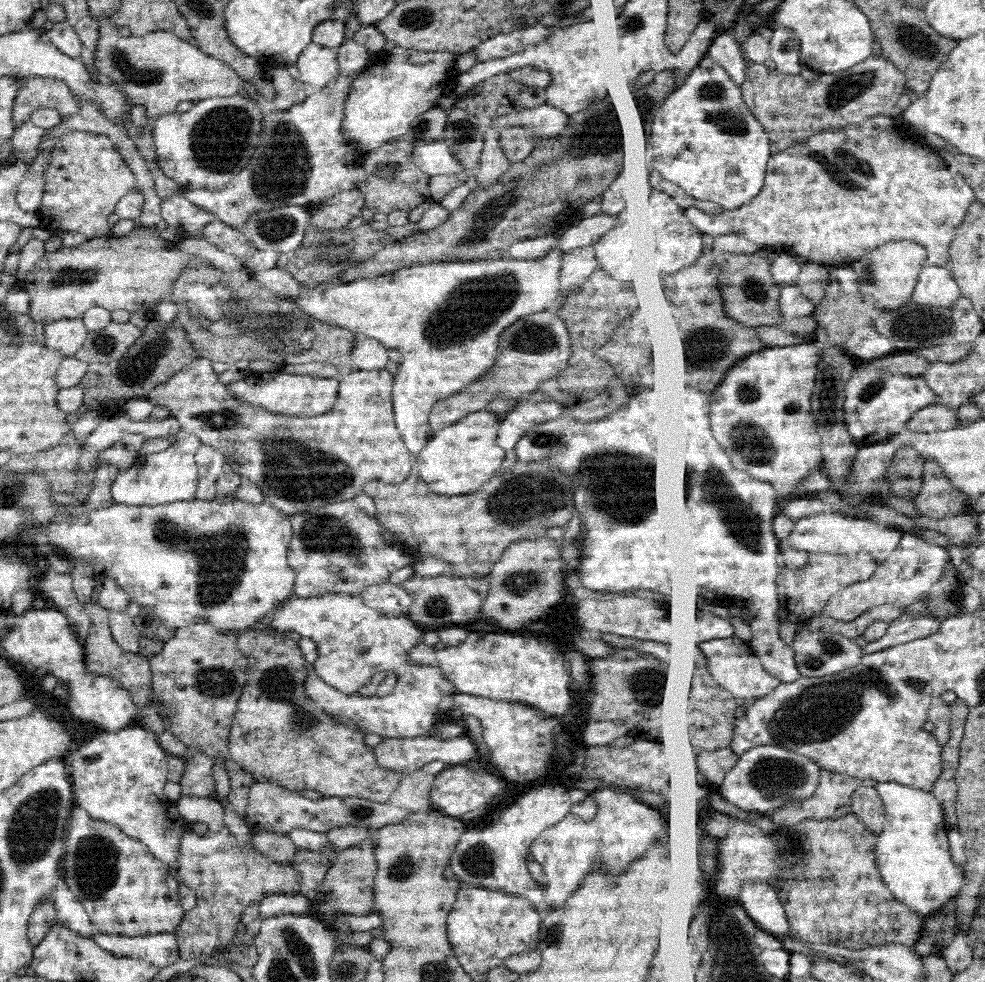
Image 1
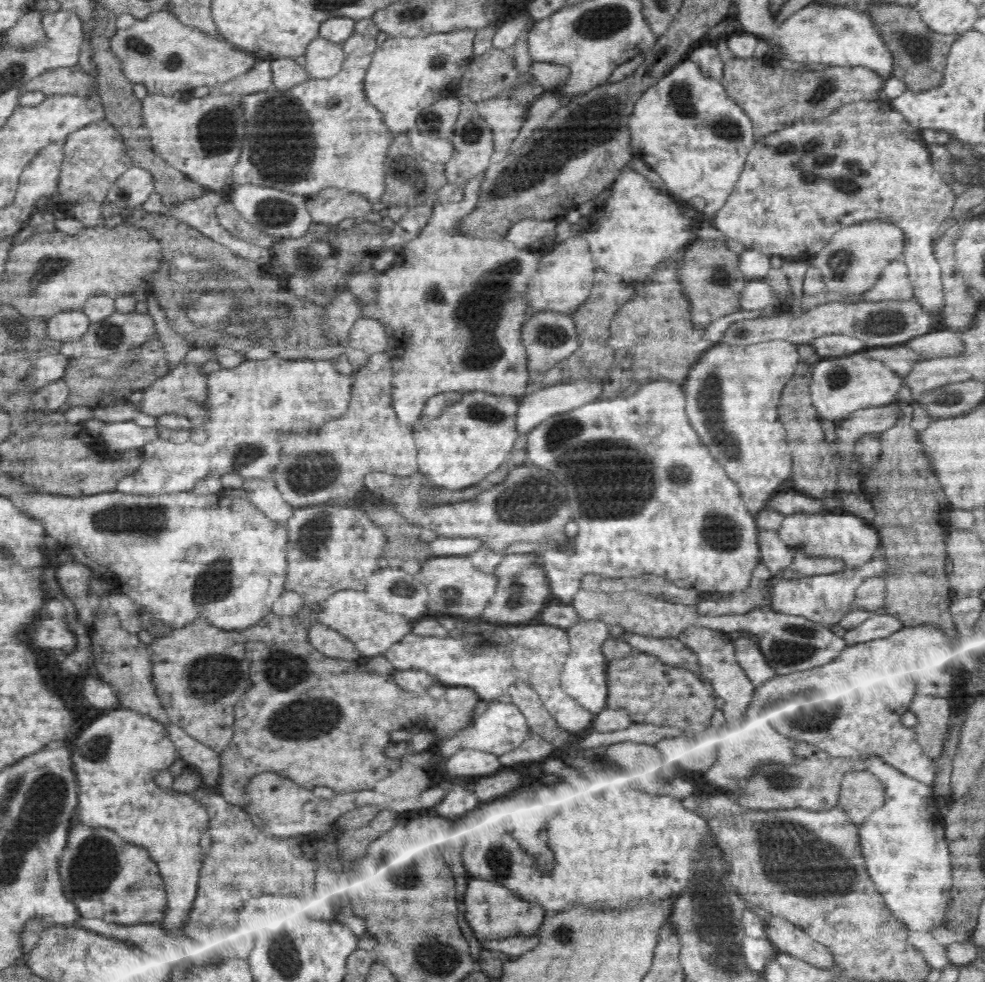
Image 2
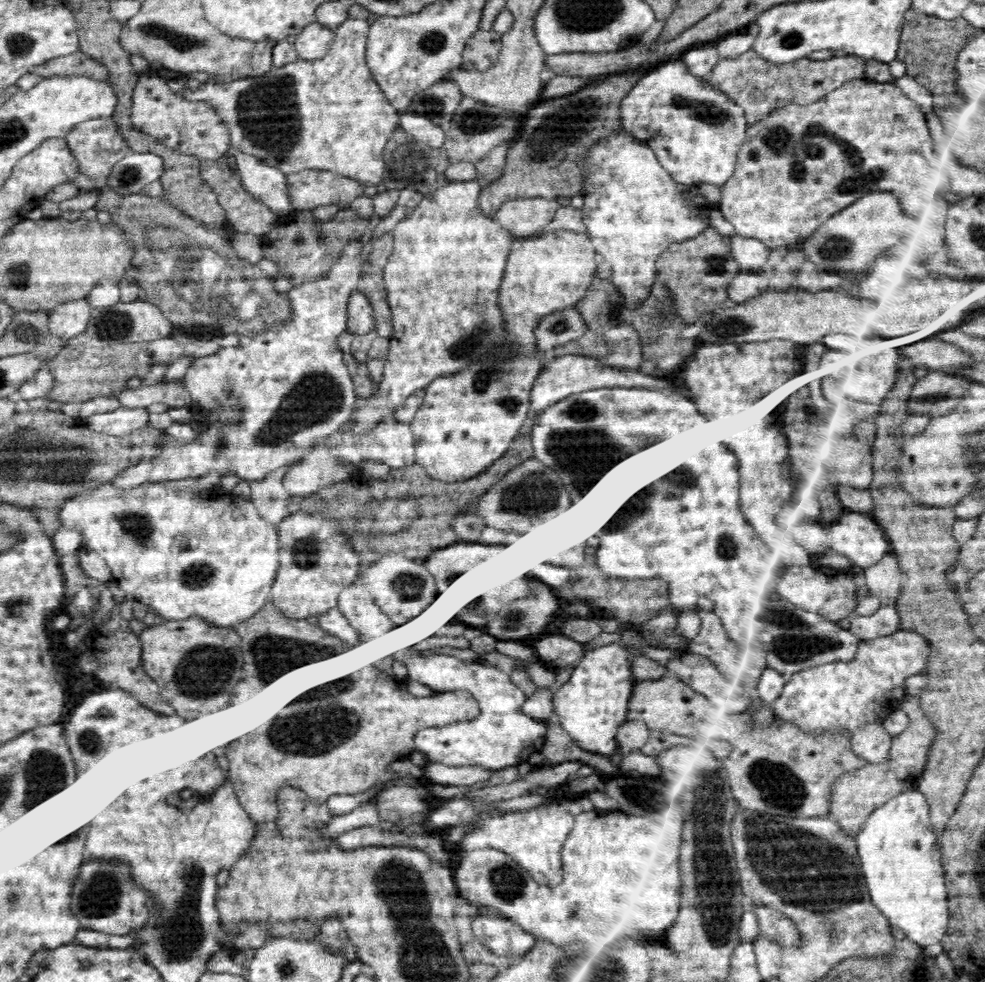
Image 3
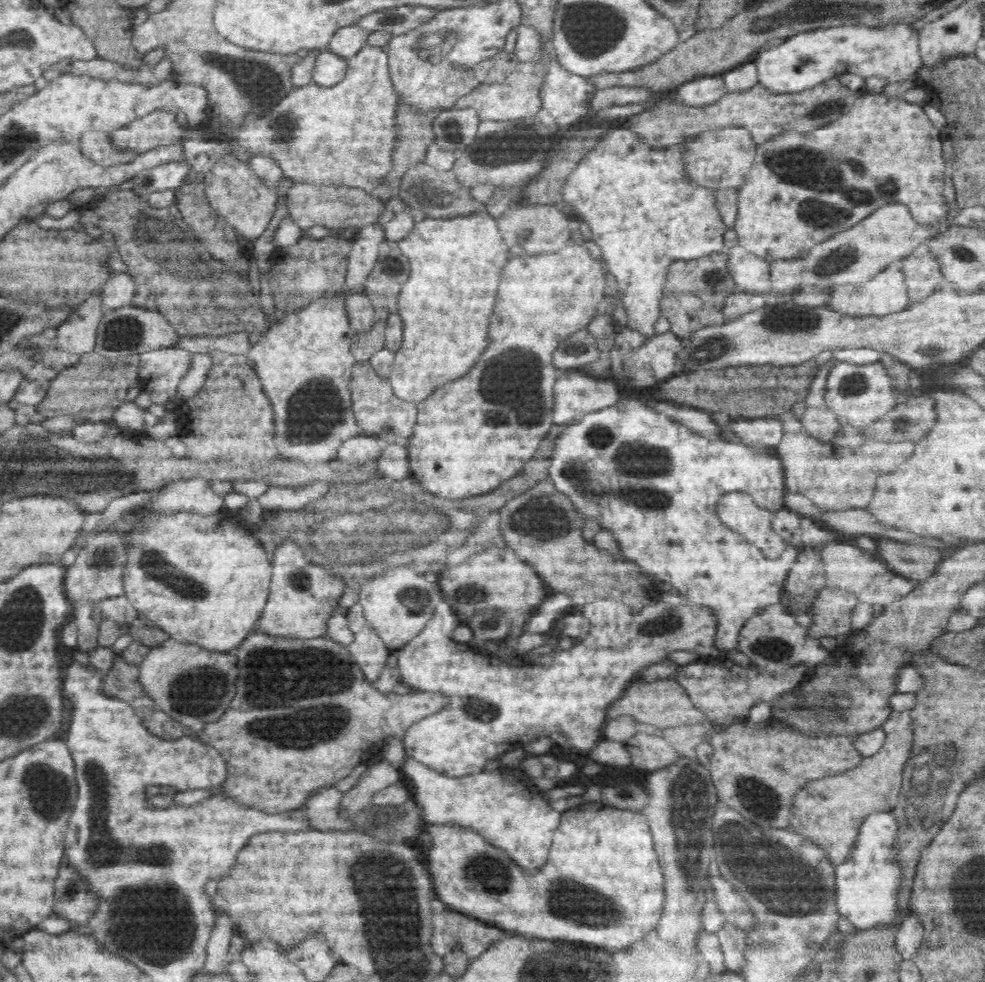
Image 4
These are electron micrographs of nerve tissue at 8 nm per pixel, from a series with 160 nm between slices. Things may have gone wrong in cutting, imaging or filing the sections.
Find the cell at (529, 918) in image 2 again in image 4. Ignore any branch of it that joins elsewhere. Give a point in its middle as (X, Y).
(475, 937)

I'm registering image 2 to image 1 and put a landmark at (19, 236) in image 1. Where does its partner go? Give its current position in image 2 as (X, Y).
(16, 227)

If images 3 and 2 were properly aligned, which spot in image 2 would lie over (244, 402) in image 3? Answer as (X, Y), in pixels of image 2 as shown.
(246, 409)

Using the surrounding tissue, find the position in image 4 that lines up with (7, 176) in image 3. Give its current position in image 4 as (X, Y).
(15, 186)

